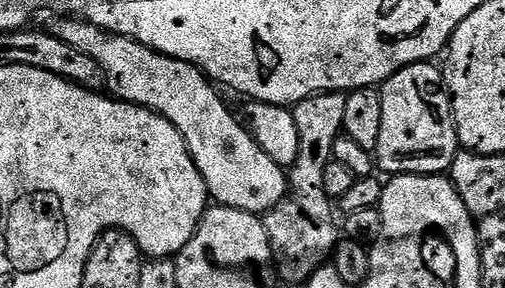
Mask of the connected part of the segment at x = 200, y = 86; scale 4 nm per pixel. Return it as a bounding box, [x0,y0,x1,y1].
[52,20,287,215]

